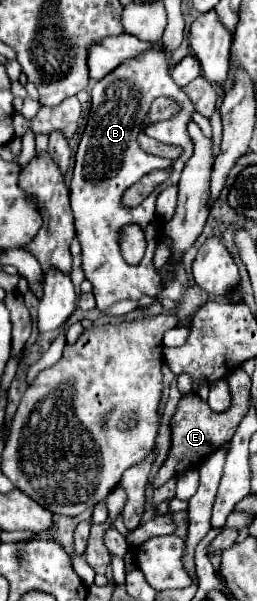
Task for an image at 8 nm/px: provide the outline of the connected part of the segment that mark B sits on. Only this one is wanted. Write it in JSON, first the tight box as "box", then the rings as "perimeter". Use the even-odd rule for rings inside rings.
{"box":[70,45,194,309],"perimeter":[[[160,45],[148,49],[136,59],[130,59],[122,63],[118,69],[114,69],[104,79],[96,81],[92,89],[92,107],[86,131],[80,139],[78,151],[76,151],[76,167],[72,175],[70,185],[70,201],[72,211],[76,219],[76,237],[82,245],[82,269],[86,279],[92,283],[92,293],[96,297],[98,309],[108,309],[112,303],[122,299],[138,301],[142,297],[156,297],[162,289],[162,277],[152,267],[152,255],[156,249],[156,243],[160,239],[160,229],[164,227],[164,221],[156,217],[154,203],[158,197],[158,189],[154,189],[138,207],[124,209],[120,205],[120,197],[124,189],[140,181],[146,173],[154,171],[156,167],[172,167],[172,173],[168,177],[168,185],[176,185],[180,179],[180,173],[186,165],[186,161],[192,155],[192,141],[186,131],[186,123],[190,121],[194,107],[190,99],[182,93],[182,89],[170,79],[170,65],[164,51],[160,51]],[[156,97],[170,97],[180,105],[180,111],[172,115],[166,121],[158,121],[146,127],[146,135],[154,137],[160,143],[168,143],[174,147],[180,147],[182,153],[176,159],[158,157],[142,151],[136,143],[140,123],[144,115],[148,113],[150,103]],[[126,223],[136,223],[144,231],[146,239],[146,253],[138,265],[128,265],[118,249],[118,229]]]}

